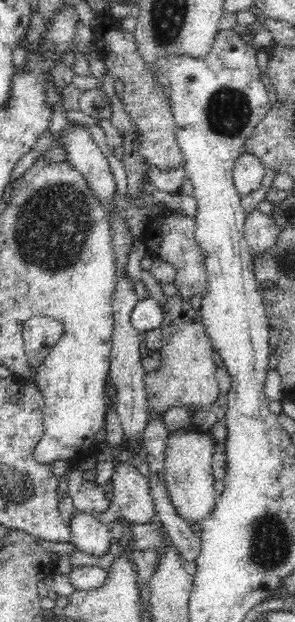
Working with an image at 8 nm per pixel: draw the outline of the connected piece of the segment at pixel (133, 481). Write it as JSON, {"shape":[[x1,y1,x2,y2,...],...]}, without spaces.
{"shape":[[128,460,120,461,111,476,114,488,109,507,96,519,104,524,116,518,146,524,156,520,155,502,150,494,149,478,142,475]]}

